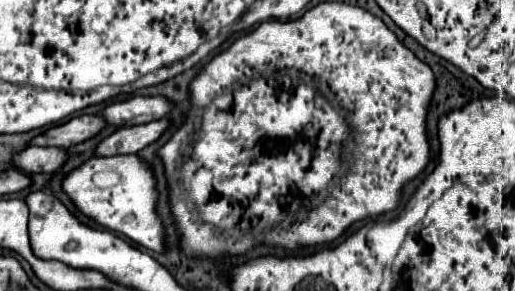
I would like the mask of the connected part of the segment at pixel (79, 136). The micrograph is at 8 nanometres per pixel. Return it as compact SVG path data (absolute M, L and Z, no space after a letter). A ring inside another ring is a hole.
M79 115L69 119L67 123L55 125L47 129L45 133L33 137L29 145L39 147L69 147L75 143L81 143L93 135L97 135L105 127L105 121L97 115Z

